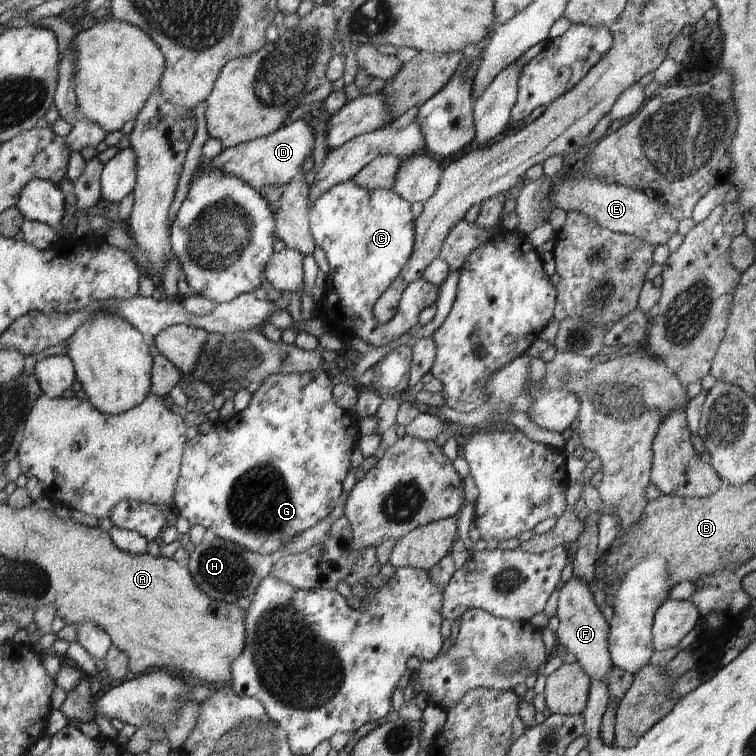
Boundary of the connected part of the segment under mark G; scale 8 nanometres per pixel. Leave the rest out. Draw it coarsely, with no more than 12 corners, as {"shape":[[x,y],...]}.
{"shape":[[326,367],[187,439],[174,507],[262,555],[324,520],[358,419]]}

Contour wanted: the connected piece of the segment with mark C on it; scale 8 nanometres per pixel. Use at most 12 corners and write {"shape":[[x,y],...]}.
{"shape":[[350,179],[309,212],[330,266],[317,306],[343,342],[388,346],[439,287],[373,306],[414,250],[410,203]]}

